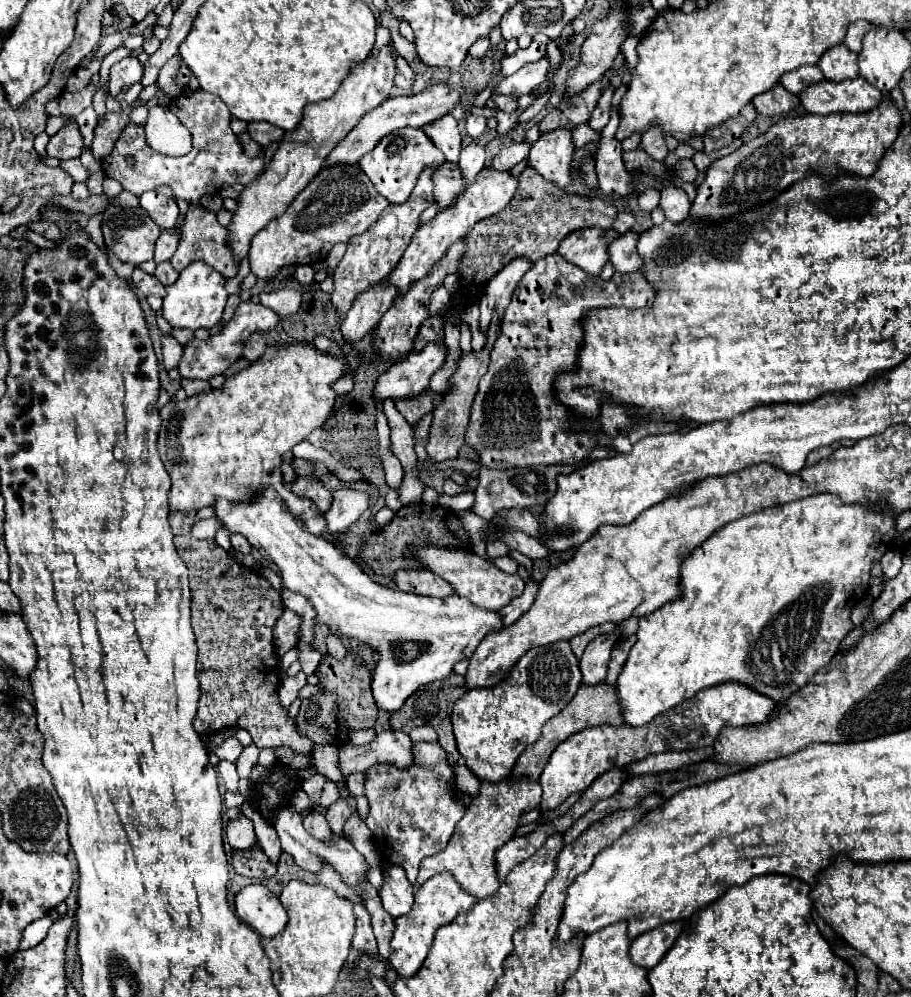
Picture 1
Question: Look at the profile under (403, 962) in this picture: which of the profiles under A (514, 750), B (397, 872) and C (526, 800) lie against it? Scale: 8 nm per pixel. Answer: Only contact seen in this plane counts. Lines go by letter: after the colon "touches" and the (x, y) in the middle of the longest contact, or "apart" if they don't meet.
A: apart
B: touches (410, 908)
C: touches (456, 881)

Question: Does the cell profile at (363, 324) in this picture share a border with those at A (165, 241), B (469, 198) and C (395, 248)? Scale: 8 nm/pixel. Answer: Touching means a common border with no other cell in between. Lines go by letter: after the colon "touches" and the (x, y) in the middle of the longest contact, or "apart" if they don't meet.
A: apart
B: touches (393, 286)
C: touches (359, 296)

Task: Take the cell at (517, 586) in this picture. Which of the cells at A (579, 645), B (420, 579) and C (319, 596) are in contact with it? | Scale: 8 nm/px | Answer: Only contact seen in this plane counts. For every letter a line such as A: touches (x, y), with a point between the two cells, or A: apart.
A: apart
B: touches (442, 579)
C: touches (474, 604)

